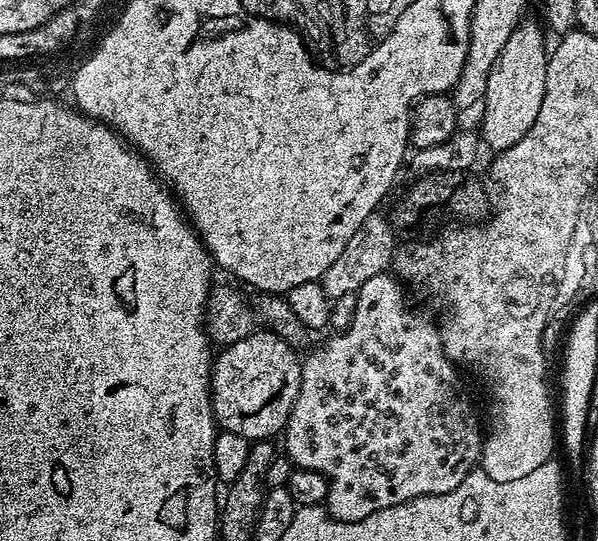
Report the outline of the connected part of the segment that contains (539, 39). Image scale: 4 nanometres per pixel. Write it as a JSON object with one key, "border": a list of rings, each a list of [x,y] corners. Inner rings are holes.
{"border":[[[524,19],[505,39],[501,55],[489,71],[485,95],[481,102],[483,109],[483,133],[481,141],[494,151],[513,147],[533,127],[537,111],[541,111],[541,99],[545,99],[545,75],[547,74],[548,46],[543,46],[544,30],[540,22]],[[539,27],[541,30],[539,30]]]}

